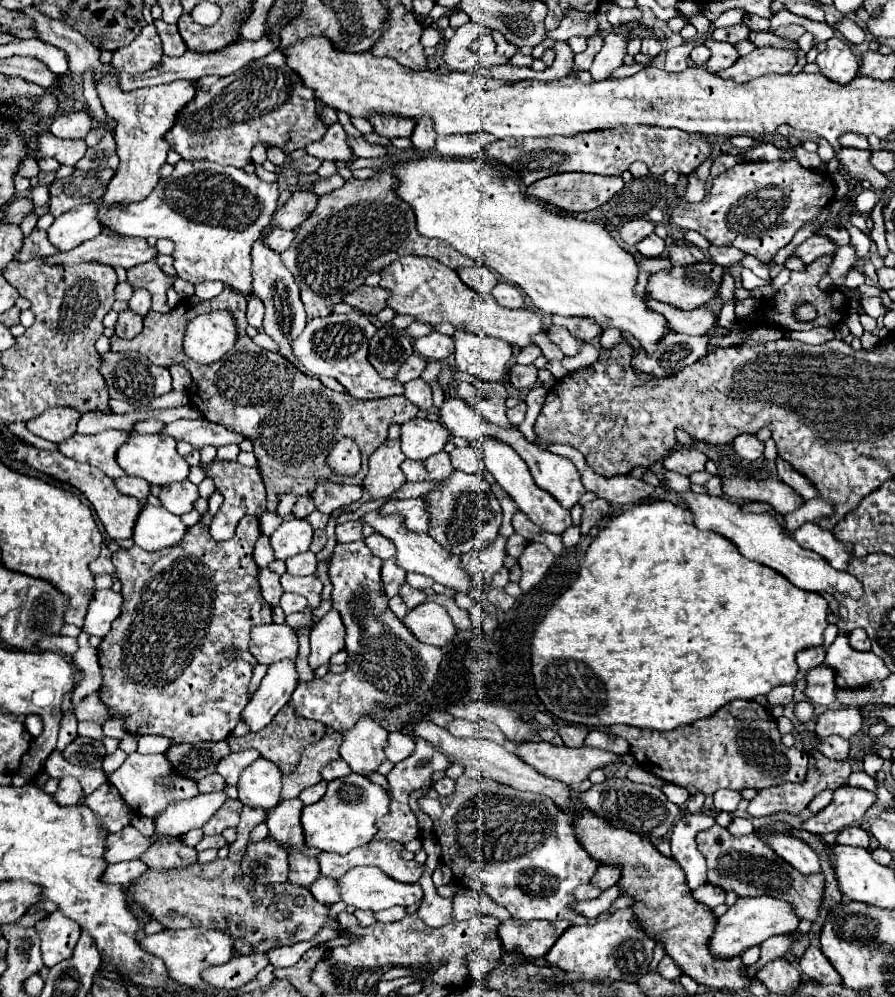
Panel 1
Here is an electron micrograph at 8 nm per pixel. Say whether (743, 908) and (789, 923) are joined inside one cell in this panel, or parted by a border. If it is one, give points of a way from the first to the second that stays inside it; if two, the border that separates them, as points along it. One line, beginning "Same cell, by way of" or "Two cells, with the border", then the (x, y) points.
Same cell, by way of (766, 910)

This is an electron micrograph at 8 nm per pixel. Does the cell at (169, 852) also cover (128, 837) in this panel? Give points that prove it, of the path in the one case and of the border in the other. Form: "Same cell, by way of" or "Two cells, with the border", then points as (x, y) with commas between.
Two cells, with the border (139, 859), (139, 856), (144, 854), (144, 851), (146, 851), (146, 849), (149, 847), (149, 844), (155, 840), (162, 840), (167, 842), (179, 840)

